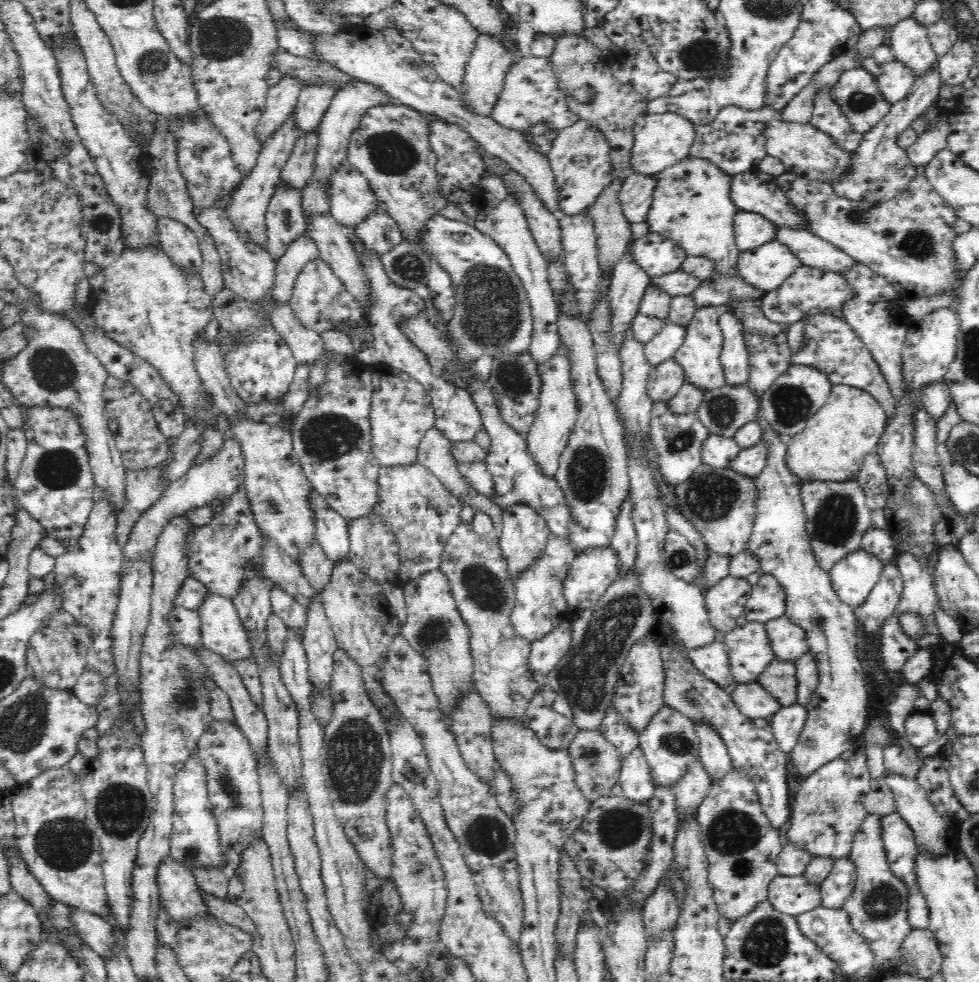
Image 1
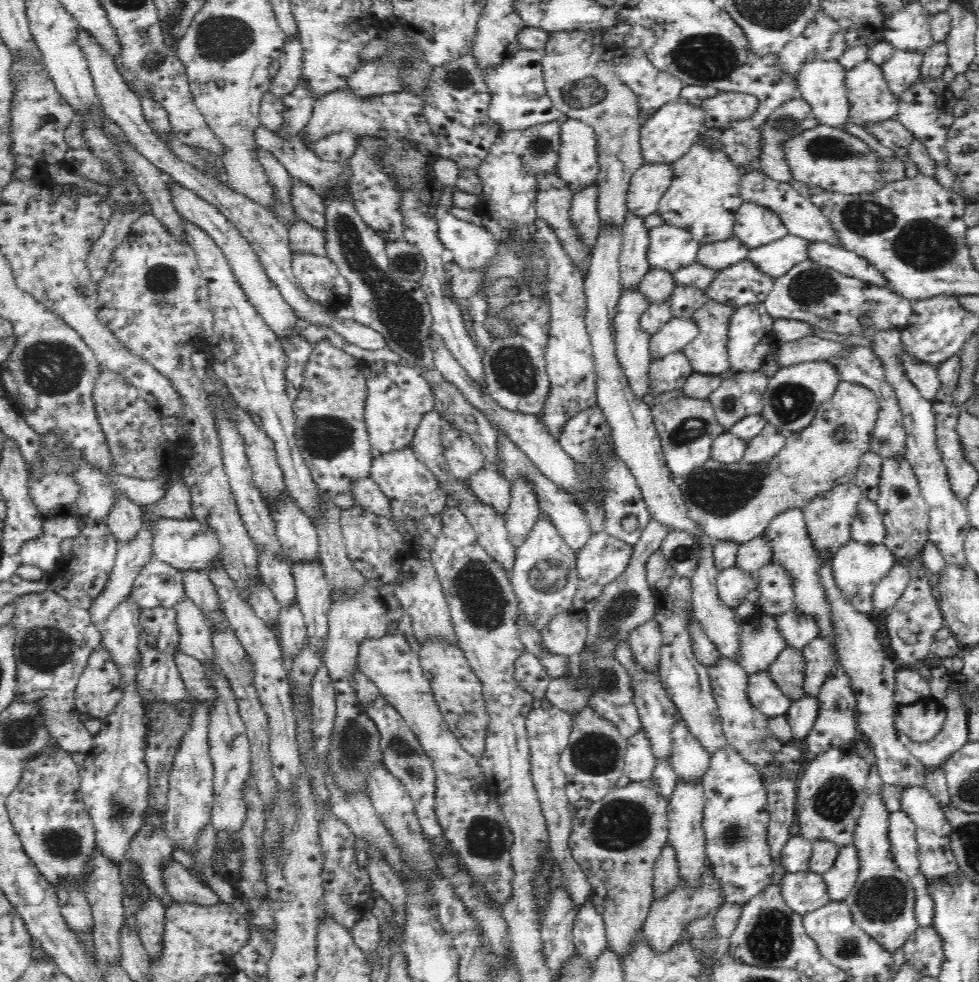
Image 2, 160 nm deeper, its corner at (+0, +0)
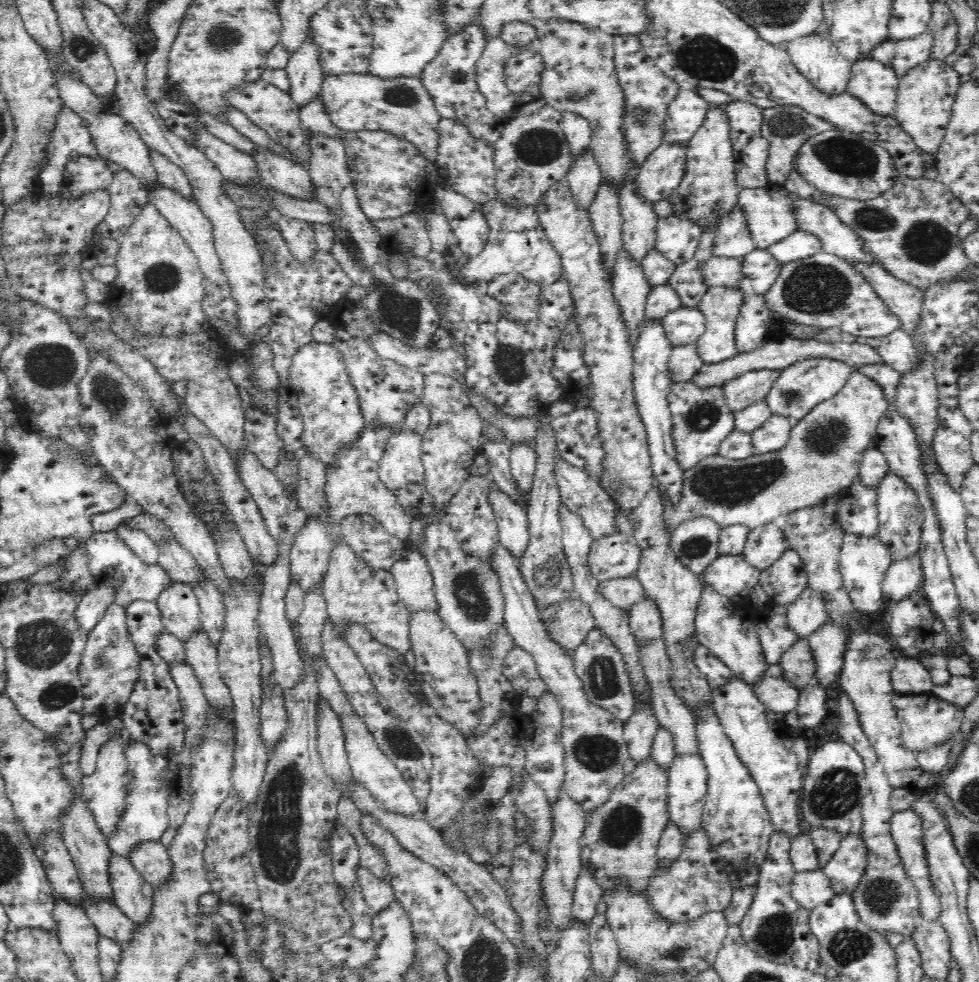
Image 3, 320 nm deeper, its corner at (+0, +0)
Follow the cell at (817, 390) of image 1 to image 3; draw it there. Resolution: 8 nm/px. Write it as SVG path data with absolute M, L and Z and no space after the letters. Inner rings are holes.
M804 358L798 360L788 368L782 369L774 387L770 389L770 394L765 401L772 409L772 413L786 416L792 427L808 415L812 408L818 404L836 396L840 389L847 383L852 368L841 360L832 358Z

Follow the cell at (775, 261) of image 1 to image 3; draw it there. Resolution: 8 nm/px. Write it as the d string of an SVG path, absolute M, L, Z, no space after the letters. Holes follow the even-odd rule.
M798 228L796 232L767 249L772 253L772 256L776 257L777 262L783 265L792 262L792 260L814 256L821 251L821 248L821 240L815 234Z

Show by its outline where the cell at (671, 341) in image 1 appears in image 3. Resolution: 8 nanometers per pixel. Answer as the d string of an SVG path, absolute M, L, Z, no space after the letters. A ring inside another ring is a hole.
M680 306L661 318L661 323L674 347L697 342L706 328L705 316L698 306Z

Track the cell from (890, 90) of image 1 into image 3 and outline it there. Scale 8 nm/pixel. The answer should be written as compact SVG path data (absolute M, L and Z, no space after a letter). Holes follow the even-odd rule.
M928 28L914 38L894 42L896 44L896 58L892 60L891 66L896 71L899 79L910 68L931 60L932 48L934 48L934 33L935 31Z

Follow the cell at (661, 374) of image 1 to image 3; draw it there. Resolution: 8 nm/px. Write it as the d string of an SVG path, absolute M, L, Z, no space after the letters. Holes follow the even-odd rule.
M697 342L675 346L669 358L669 369L673 382L686 382L704 366L699 357Z

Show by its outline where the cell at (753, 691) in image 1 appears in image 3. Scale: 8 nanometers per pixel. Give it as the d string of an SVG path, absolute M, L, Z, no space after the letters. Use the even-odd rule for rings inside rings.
M771 664L764 680L755 686L756 696L772 711L783 714L797 710L799 689L784 676L784 668Z

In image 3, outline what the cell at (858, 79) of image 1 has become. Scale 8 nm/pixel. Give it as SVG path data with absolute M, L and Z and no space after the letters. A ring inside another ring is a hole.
M873 59L858 60L851 67L847 91L859 98L872 112L894 114L899 78L890 65Z

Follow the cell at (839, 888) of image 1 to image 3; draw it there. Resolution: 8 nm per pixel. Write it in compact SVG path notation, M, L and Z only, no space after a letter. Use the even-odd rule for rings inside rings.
M862 833L843 835L838 850L821 868L836 895L853 894L866 874L868 849Z

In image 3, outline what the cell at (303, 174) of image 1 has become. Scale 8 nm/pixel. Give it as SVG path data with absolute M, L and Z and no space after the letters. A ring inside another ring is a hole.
M371 72L360 74L330 74L323 80L321 99L329 119L344 131L385 130L395 134L398 138L405 138L429 160L436 158L438 148L438 122L441 116L436 110L432 95L424 86L421 76L398 76L398 78L380 78Z

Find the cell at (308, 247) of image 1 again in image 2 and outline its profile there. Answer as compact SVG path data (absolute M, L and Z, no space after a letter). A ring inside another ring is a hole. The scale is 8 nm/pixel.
M297 220L289 228L289 239L292 250L301 250L326 257L324 230L320 230L305 220Z

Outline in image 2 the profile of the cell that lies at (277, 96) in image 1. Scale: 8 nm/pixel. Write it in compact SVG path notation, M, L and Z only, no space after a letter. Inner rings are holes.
M299 32L296 36L290 36L290 40L286 40L284 45L280 56L280 70L273 78L270 89L277 96L285 98L286 94L290 94L302 78L303 47Z

